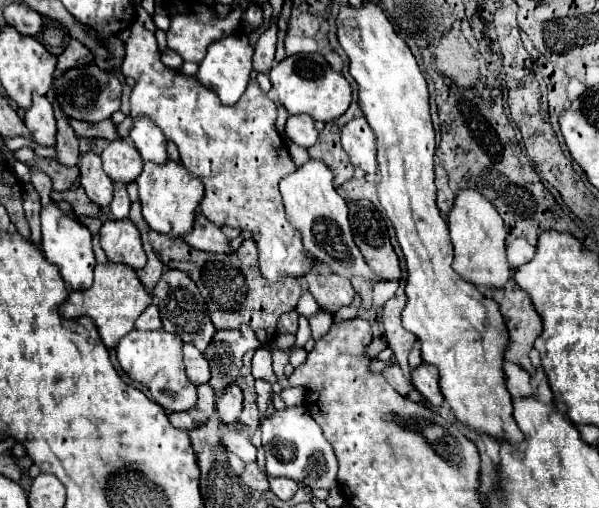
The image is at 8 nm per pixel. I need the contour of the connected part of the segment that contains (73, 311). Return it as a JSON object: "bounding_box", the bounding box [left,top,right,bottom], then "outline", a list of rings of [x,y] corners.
{"bounding_box":[60,264,152,348],"outline":[[[98,264],[94,270],[94,286],[80,292],[70,292],[68,300],[60,306],[64,318],[90,316],[98,324],[100,338],[108,348],[116,348],[118,340],[134,330],[134,320],[152,304],[152,296],[144,290],[136,272],[126,264]]]}

